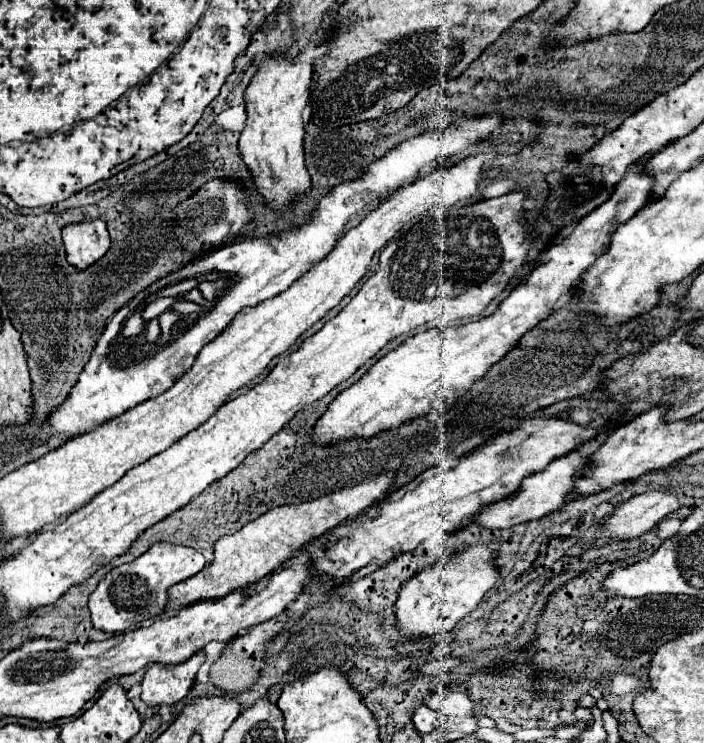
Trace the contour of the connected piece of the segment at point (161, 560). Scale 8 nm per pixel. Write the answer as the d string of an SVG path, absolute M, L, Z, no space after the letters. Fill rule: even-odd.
M155 543L147 553L131 563L111 569L89 595L89 609L93 627L105 633L123 633L139 627L141 623L161 615L169 603L167 589L197 575L207 565L205 557L189 547L173 543Z

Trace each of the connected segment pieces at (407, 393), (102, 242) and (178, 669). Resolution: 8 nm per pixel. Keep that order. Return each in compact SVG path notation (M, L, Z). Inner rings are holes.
M641 163L629 167L613 195L593 213L583 217L559 245L549 247L527 277L527 283L519 283L489 317L461 327L415 333L397 349L385 353L357 383L353 383L351 389L345 389L335 397L319 423L315 423L313 443L327 445L345 439L371 439L383 431L397 429L407 421L425 417L443 405L455 405L475 381L485 377L497 359L503 359L519 343L529 329L549 317L553 303L569 293L583 271L587 271L587 267L607 251L609 239L617 227L649 203L651 183L653 179L643 173Z
M93 219L67 225L63 229L63 243L67 261L83 271L107 253L107 249L111 247L111 237L107 225L101 219Z
M199 651L191 659L179 665L153 663L147 667L145 679L141 683L141 701L147 707L175 705L179 703L195 683L195 675L205 661L205 653Z

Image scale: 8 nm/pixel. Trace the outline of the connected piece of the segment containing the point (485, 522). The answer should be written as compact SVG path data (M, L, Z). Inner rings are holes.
M573 451L565 457L551 461L543 471L523 479L523 483L519 485L519 491L515 495L509 495L507 499L501 499L501 503L493 503L491 507L483 507L483 511L479 511L479 515L475 517L475 523L479 527L491 529L491 531L493 529L509 529L517 523L541 519L543 515L557 511L559 507L563 507L567 503L567 495L571 495L577 473L579 473L579 469L585 467L585 463L587 463L587 457L581 455L579 451Z

